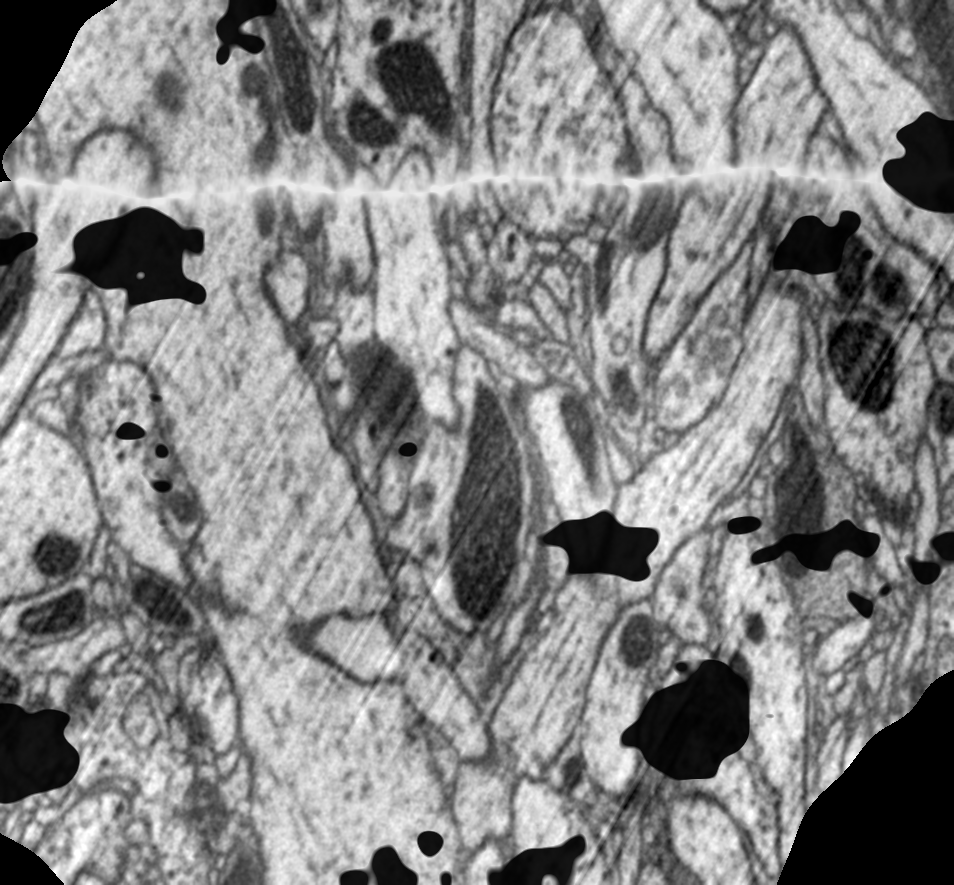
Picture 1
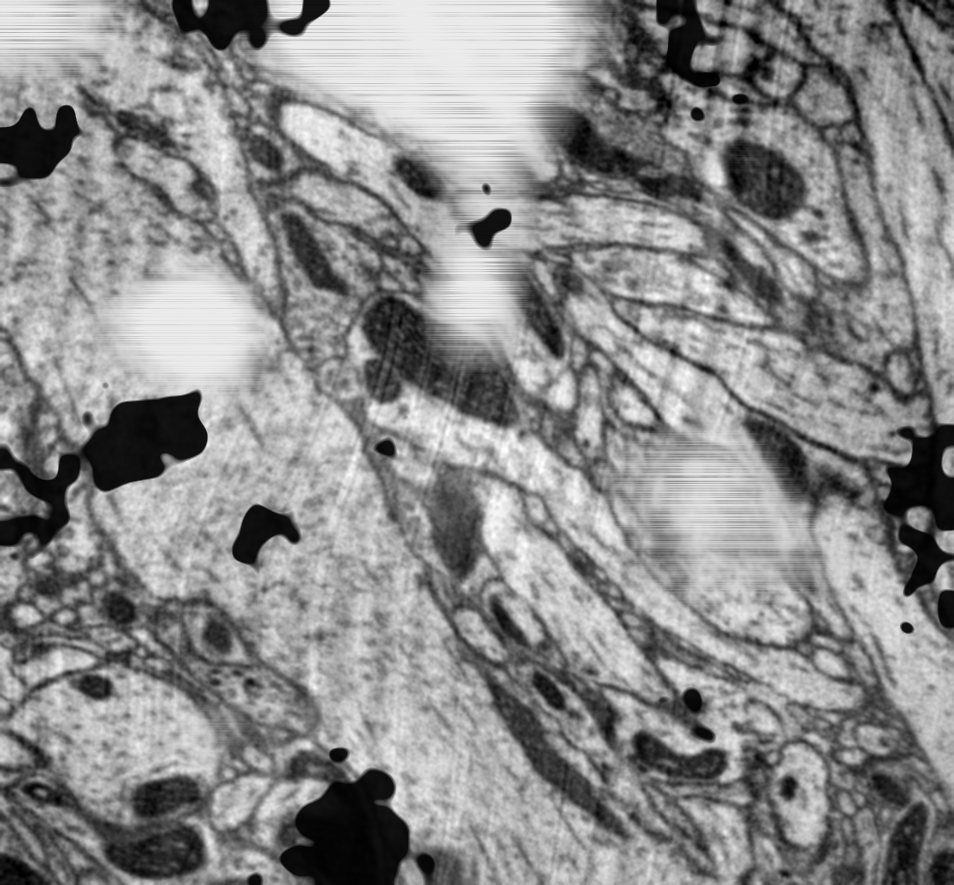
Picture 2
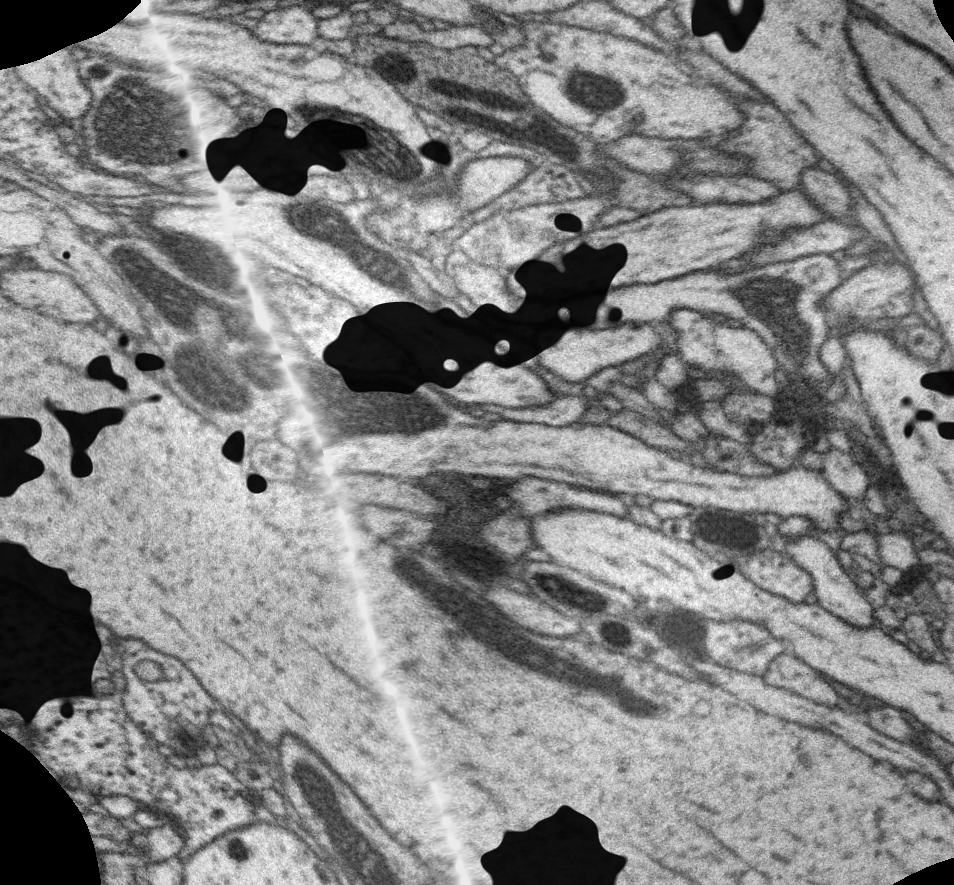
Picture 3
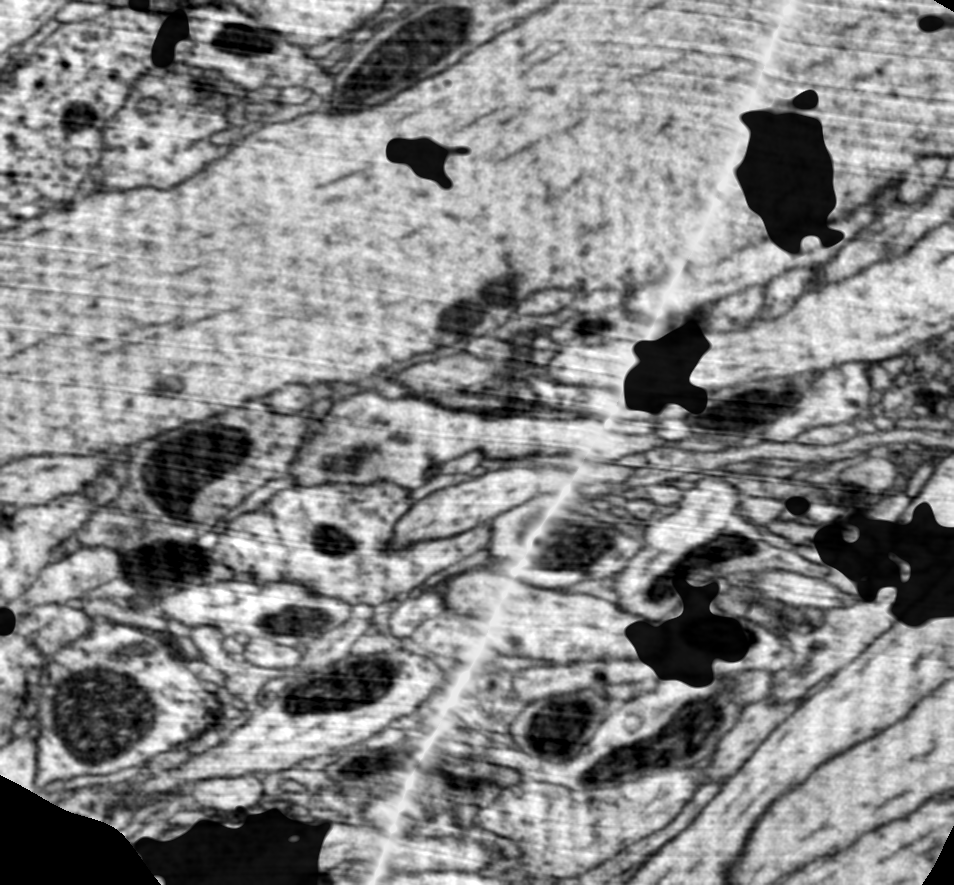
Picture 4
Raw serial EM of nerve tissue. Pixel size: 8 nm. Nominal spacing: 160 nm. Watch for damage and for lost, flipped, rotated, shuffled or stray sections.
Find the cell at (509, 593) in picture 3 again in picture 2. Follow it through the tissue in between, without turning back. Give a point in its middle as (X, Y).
(476, 631)

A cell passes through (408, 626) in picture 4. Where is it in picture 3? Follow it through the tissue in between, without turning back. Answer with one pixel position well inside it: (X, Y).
(783, 299)

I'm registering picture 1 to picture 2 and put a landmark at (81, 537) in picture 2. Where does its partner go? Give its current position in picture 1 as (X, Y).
(178, 685)

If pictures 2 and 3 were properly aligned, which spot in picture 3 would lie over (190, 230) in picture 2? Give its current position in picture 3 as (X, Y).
(99, 345)

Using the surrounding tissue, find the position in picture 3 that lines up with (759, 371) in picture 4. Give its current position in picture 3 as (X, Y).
(736, 588)

